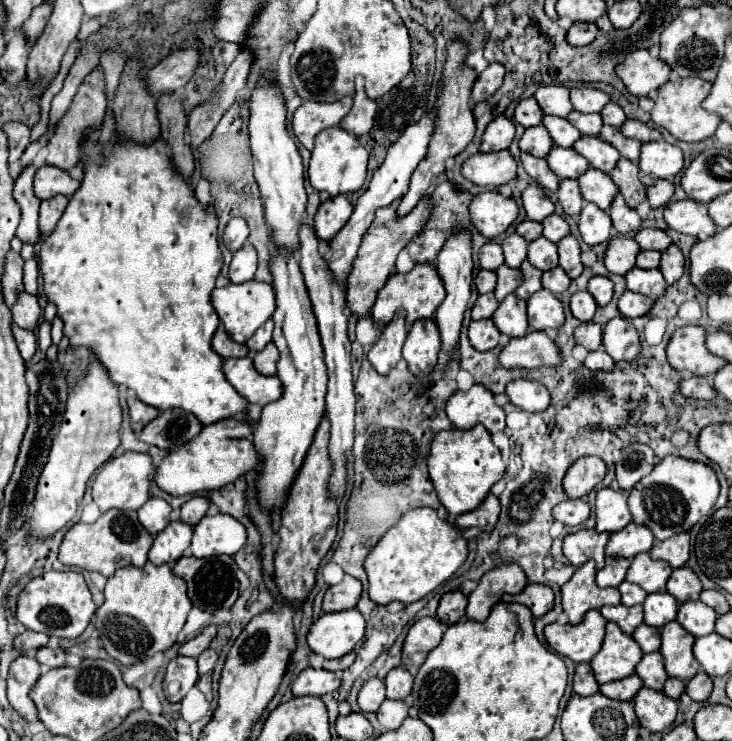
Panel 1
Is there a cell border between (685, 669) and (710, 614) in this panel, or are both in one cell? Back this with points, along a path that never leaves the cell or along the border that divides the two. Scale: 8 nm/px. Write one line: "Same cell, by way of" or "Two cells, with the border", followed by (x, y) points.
Two cells, with the border (676, 621), (690, 635), (693, 635), (696, 639)

